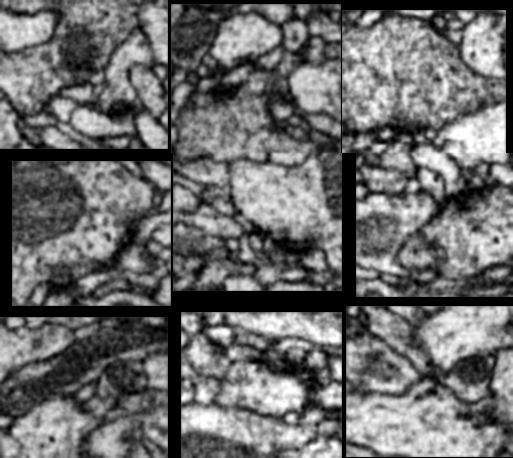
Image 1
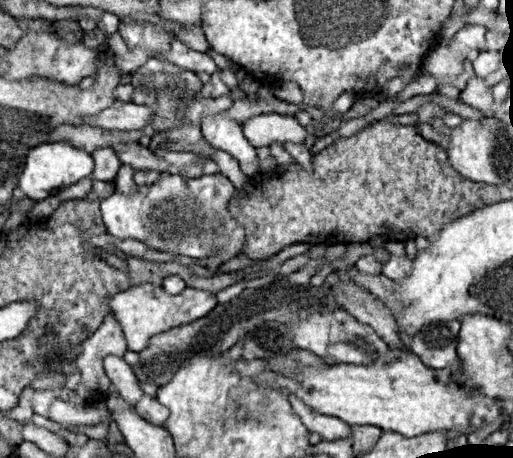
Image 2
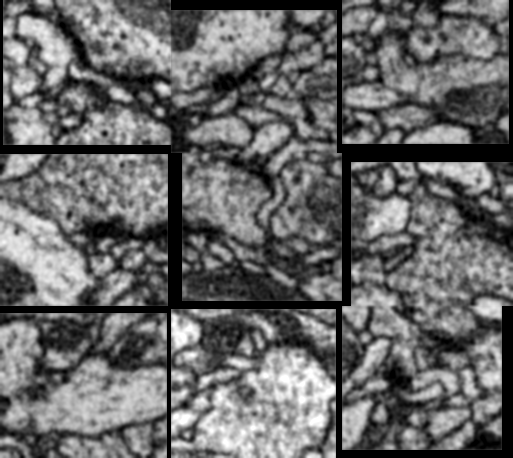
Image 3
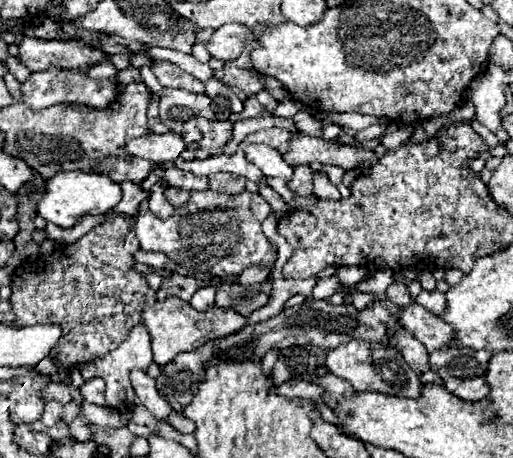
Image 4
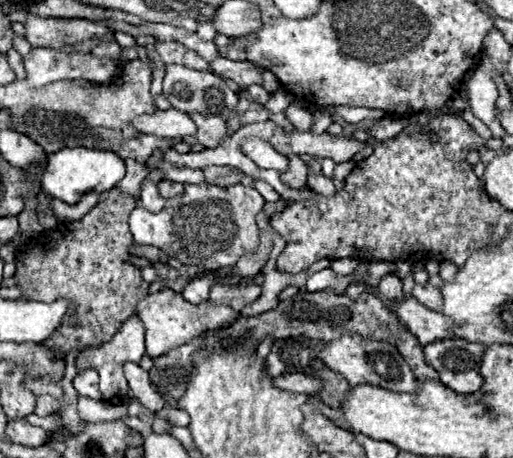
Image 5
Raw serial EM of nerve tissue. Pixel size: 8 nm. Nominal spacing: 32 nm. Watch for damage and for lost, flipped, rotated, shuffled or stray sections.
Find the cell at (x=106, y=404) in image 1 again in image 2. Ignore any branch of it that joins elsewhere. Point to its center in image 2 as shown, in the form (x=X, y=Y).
(x=248, y=369)

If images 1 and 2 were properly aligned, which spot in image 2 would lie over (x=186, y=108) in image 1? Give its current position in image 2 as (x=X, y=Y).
(x=0, y=241)

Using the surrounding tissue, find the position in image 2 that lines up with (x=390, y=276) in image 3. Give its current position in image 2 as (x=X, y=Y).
(x=122, y=278)

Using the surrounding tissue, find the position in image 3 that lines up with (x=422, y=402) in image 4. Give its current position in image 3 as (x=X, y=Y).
(x=104, y=375)

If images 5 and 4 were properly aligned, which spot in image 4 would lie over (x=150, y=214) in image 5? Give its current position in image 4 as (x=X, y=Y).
(x=156, y=222)

